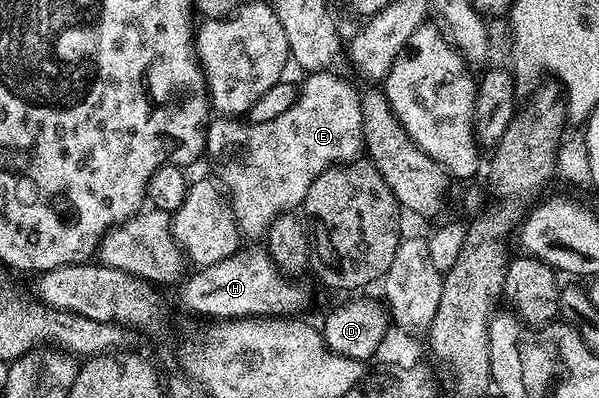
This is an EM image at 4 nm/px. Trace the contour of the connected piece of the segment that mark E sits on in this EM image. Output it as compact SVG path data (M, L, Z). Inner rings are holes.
M315 71L308 77L311 78L301 85L301 92L296 96L293 107L285 111L285 115L277 115L277 119L269 119L265 123L219 115L206 128L206 152L219 153L223 160L221 185L231 206L231 213L235 216L235 223L244 238L262 238L273 219L302 206L305 191L309 191L309 183L313 183L317 175L333 165L356 160L364 152L361 115L363 99L360 90L355 90L345 78L338 77L335 71Z

